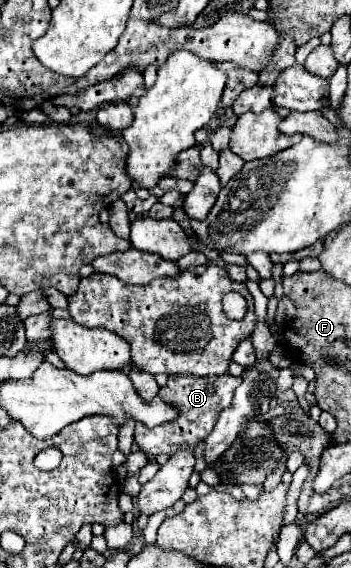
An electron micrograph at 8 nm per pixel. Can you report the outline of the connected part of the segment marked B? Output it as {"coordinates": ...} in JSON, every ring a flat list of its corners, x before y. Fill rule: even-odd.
{"coordinates":[[230,373,208,375,208,377,172,377,164,387,160,387,158,397,162,401,166,401,168,405,176,407,178,417,174,421,168,421,160,427,152,427,152,429,146,429,146,425,138,423,134,441,138,443,140,451,144,451,150,457,160,455,160,453,172,455,178,445,186,443,186,445,194,447,198,441,206,439,210,435,210,431,214,429,220,411,232,403,236,385,240,385,240,379,232,377]]}

